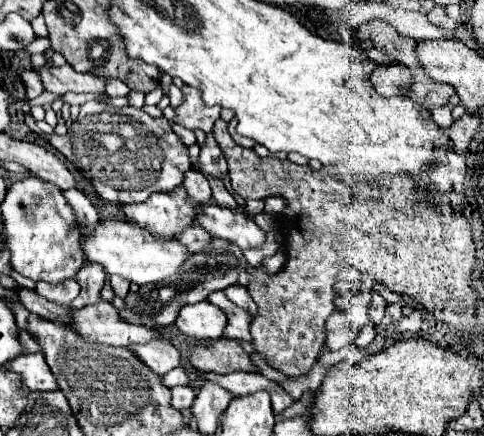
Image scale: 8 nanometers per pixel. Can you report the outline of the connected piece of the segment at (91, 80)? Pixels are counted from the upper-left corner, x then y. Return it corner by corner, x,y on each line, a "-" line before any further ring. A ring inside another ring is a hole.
44,64
40,68
32,68
38,76
40,82
44,86
44,90
56,94
56,96
64,96
68,92
94,92
100,94
102,98
106,98
104,94
104,78
92,76
92,74
78,74
70,64
64,66
50,66

